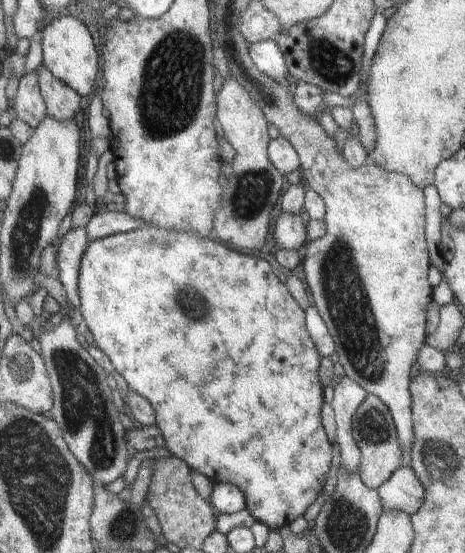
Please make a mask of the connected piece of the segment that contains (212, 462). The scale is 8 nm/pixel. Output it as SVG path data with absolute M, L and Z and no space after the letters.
M146 225L144 228L132 230L132 232L113 234L106 238L100 238L100 240L92 240L92 242L88 243L82 262L80 262L78 294L80 299L78 309L93 335L95 345L110 358L114 370L126 380L126 384L128 384L129 388L139 393L140 396L143 396L149 402L150 406L152 406L155 412L156 426L162 431L164 442L166 442L165 447L172 455L178 457L182 462L185 462L191 470L198 470L198 472L204 474L212 483L230 483L236 486L236 488L239 488L240 492L245 496L246 509L248 509L252 518L254 518L256 522L258 521L266 525L270 531L280 530L280 528L290 525L291 522L300 518L300 516L304 516L304 512L317 500L318 495L322 492L327 482L328 474L330 473L330 464L332 464L332 440L326 434L322 426L322 419L320 419L323 388L318 378L318 368L320 368L320 360L322 357L316 350L316 346L314 346L310 334L308 334L305 322L305 311L300 308L296 299L290 294L288 287L276 277L272 266L266 260L231 250L224 246L224 244L220 244L220 241L213 237L202 238L196 231L173 231Z

